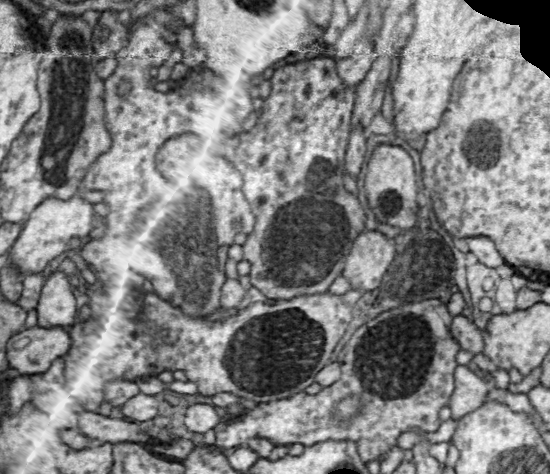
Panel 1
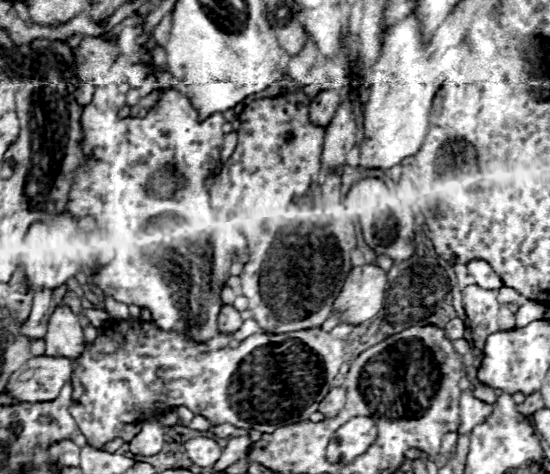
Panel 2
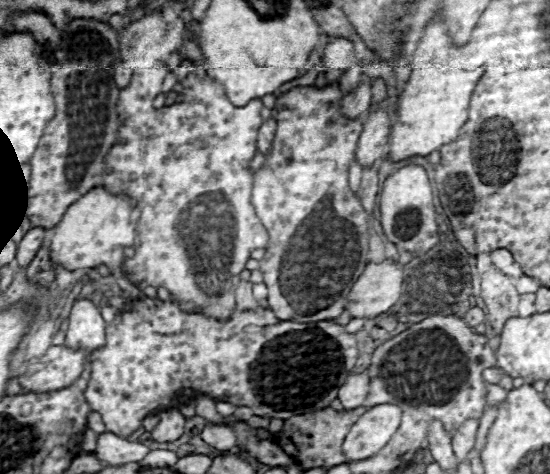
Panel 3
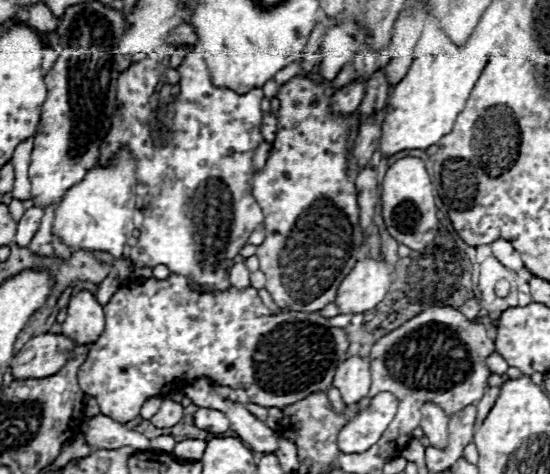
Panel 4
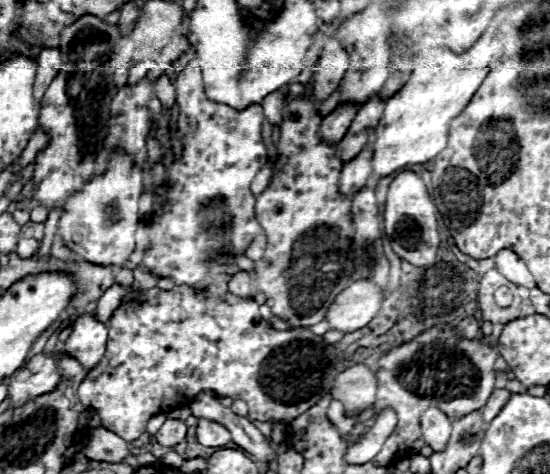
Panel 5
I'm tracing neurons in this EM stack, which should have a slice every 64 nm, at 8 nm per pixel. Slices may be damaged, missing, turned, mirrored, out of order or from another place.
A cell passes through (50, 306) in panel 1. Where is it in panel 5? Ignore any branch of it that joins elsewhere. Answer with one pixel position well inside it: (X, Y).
(88, 344)

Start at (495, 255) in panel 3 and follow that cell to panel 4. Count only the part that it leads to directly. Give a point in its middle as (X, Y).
(502, 250)

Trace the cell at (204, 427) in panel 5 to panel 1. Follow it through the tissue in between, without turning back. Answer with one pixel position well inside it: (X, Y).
(201, 419)

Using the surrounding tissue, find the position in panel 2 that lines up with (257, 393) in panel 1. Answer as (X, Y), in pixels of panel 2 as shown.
(260, 423)

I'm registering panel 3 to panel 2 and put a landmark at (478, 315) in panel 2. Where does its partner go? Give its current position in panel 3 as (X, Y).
(498, 303)

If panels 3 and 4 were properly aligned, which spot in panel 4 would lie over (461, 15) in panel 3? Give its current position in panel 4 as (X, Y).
(463, 4)

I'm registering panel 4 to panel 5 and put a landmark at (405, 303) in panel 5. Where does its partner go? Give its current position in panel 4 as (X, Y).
(403, 291)

